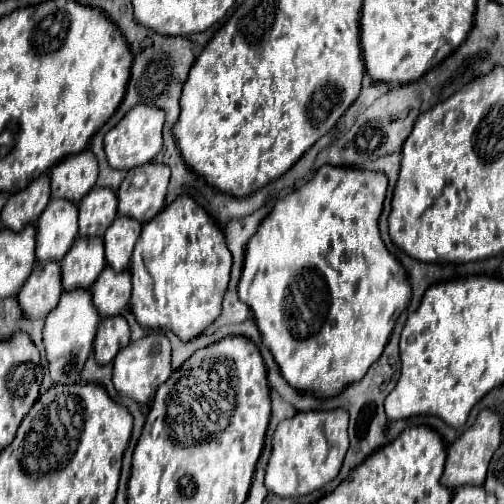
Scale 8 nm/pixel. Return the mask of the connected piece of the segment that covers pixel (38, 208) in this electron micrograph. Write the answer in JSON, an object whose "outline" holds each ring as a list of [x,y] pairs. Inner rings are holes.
{"outline":[[[43,173],[31,181],[23,191],[9,197],[3,207],[1,223],[11,231],[21,231],[23,225],[35,223],[51,199],[49,175]]]}

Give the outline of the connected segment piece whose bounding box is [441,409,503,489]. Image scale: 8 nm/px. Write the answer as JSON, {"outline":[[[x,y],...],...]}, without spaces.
{"outline":[[[483,409],[471,429],[467,429],[453,445],[447,449],[447,461],[445,461],[445,471],[441,477],[441,483],[447,485],[449,489],[457,489],[461,485],[483,485],[489,461],[497,447],[501,445],[501,417],[499,413],[491,409]]]}

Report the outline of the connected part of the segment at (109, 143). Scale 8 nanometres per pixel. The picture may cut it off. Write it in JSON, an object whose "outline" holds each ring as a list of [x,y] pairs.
{"outline":[[[135,105],[107,135],[105,135],[105,153],[113,169],[133,169],[155,159],[163,147],[163,125],[165,111],[151,105]]]}

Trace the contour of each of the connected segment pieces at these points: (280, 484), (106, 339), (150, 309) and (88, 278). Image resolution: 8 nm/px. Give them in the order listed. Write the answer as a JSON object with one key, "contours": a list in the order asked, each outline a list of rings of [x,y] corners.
{"contours":[[[[345,409],[305,411],[281,421],[273,435],[273,453],[265,473],[265,487],[277,497],[303,497],[333,481],[349,447],[349,413]]],[[[105,317],[99,323],[97,337],[93,343],[95,361],[107,365],[113,361],[117,351],[129,343],[129,325],[125,317]]],[[[181,195],[171,205],[167,205],[153,221],[149,221],[149,225],[143,225],[129,271],[133,277],[131,311],[137,317],[139,325],[149,329],[155,329],[155,325],[167,327],[181,341],[189,341],[201,335],[221,313],[221,301],[231,273],[231,251],[227,249],[223,231],[217,227],[217,223],[213,223],[207,211],[199,207],[189,195]]],[[[79,237],[61,261],[63,289],[89,289],[105,267],[103,241],[99,237]]]]}

